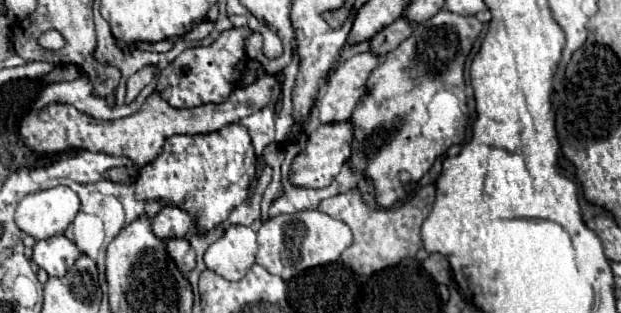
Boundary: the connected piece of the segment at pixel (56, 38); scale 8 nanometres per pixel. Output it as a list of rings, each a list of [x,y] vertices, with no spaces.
[[[51,29],[51,31],[45,31],[45,33],[41,35],[39,43],[41,43],[41,47],[51,49],[51,51],[57,51],[57,49],[63,49],[63,47],[65,47],[63,35],[61,35],[59,31],[53,31],[53,29]]]

